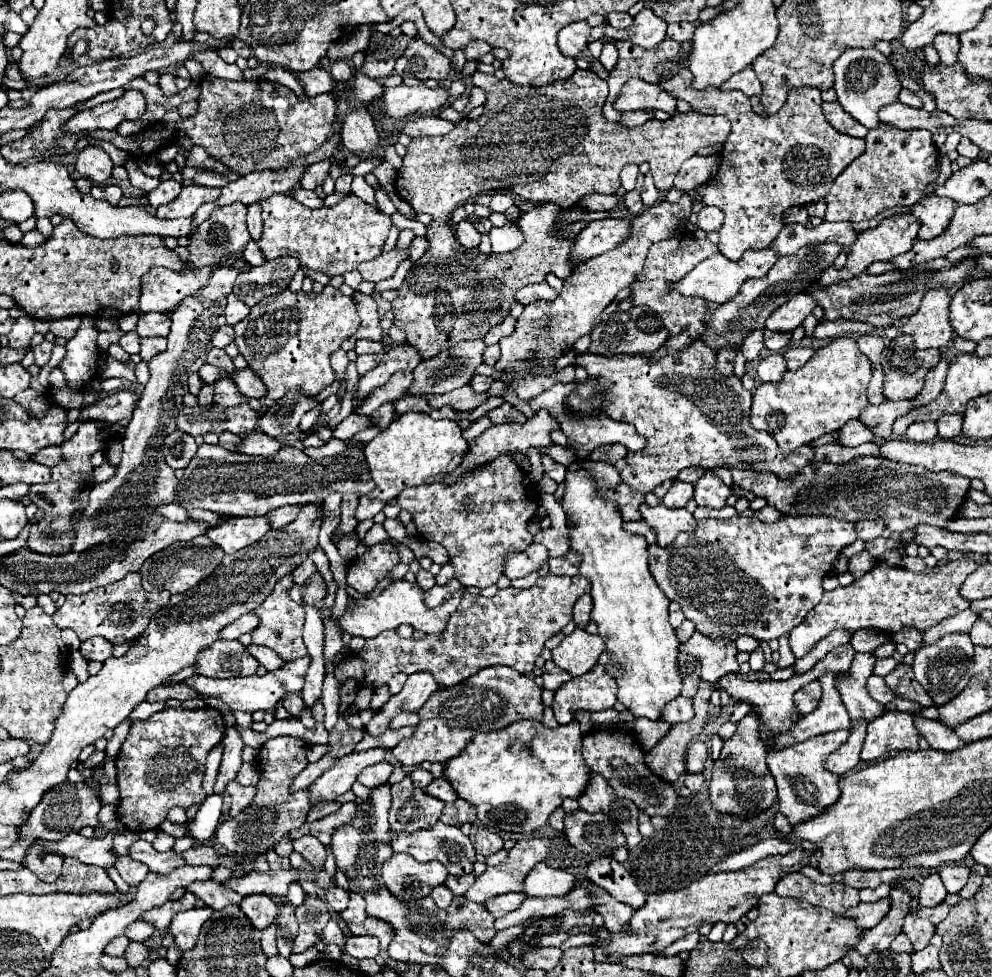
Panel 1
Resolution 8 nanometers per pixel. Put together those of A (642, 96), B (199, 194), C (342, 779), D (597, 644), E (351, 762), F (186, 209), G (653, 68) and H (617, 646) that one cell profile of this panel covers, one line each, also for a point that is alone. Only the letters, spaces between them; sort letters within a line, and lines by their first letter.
A
B F
C E
D
G
H

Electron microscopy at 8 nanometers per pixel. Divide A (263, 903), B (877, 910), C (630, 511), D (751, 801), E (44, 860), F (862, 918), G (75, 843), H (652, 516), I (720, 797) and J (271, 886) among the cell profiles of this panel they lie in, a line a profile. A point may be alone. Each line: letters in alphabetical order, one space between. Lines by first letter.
A
B F
C
D I
E
G
H
J

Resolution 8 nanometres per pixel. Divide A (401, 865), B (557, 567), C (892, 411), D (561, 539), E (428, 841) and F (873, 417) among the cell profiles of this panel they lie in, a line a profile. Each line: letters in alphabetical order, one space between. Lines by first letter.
A
B
C F
D
E

